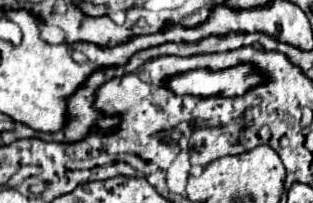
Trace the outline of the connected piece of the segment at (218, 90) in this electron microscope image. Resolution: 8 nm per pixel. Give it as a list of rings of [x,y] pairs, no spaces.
[[[238,65],[232,69],[226,69],[224,73],[204,73],[204,69],[184,73],[184,77],[172,77],[168,85],[172,85],[172,91],[176,95],[226,95],[234,97],[236,93],[246,93],[260,81],[260,75],[252,73],[248,65]]]

